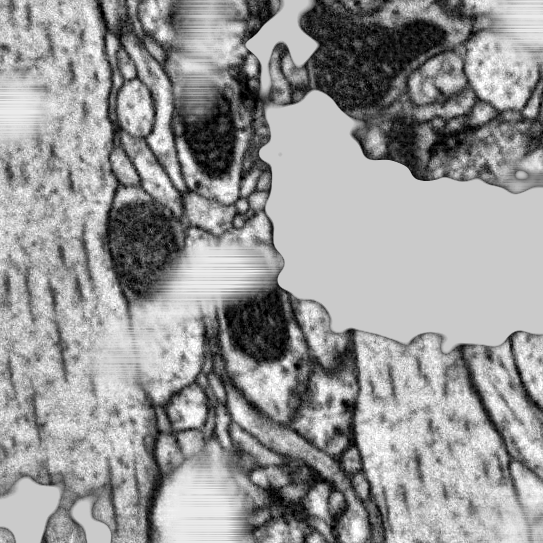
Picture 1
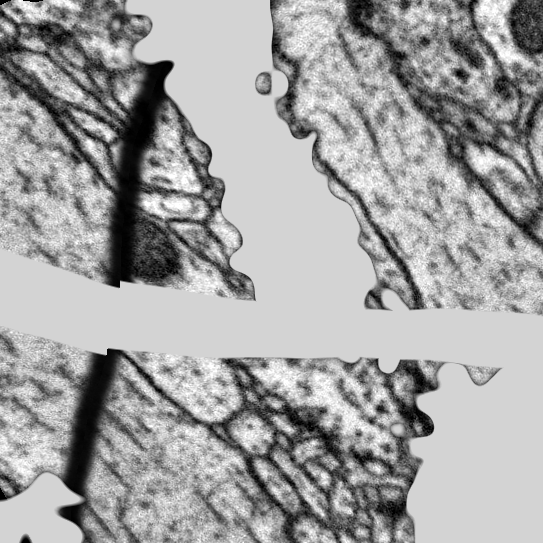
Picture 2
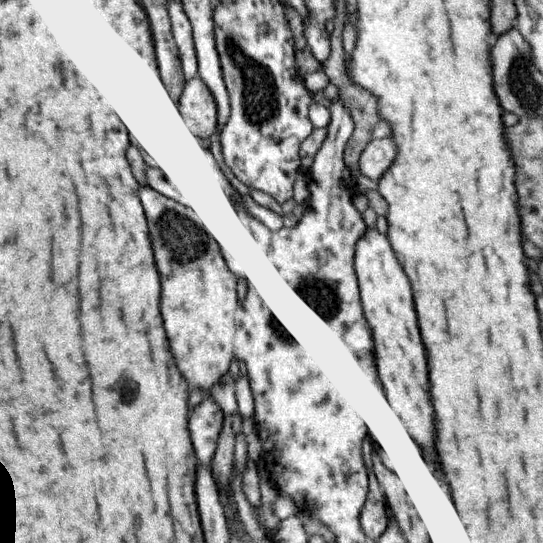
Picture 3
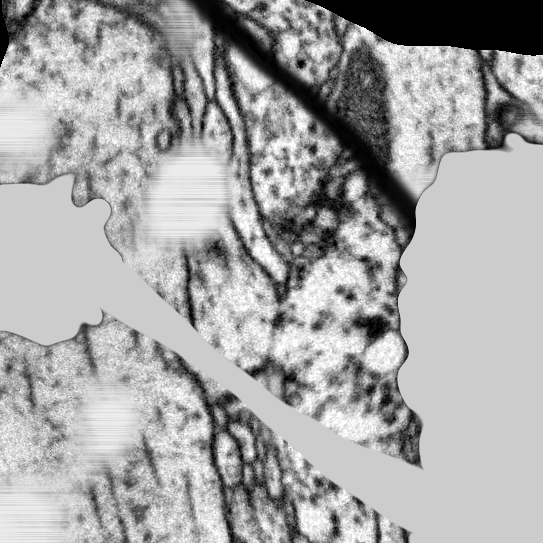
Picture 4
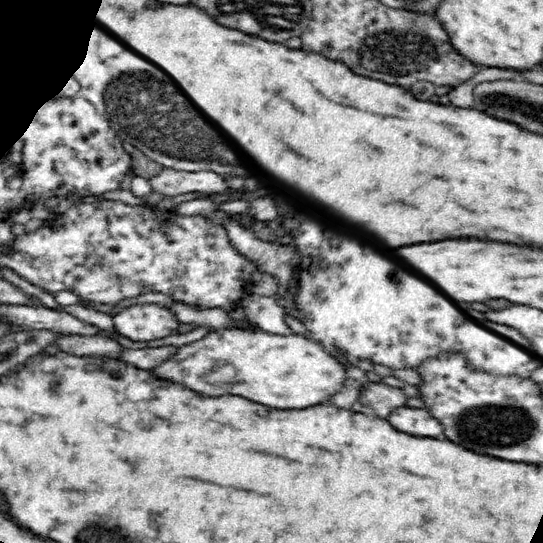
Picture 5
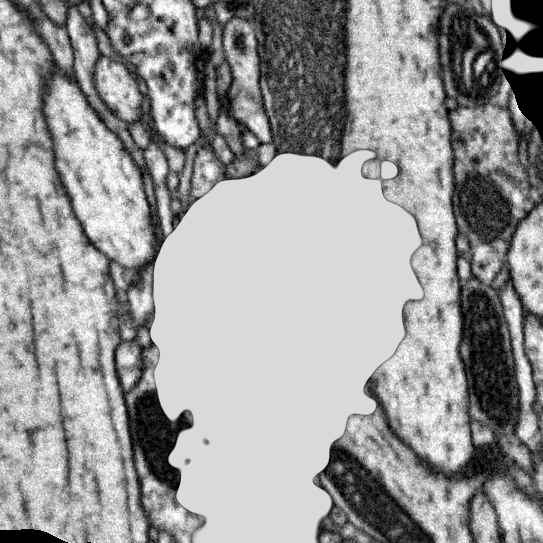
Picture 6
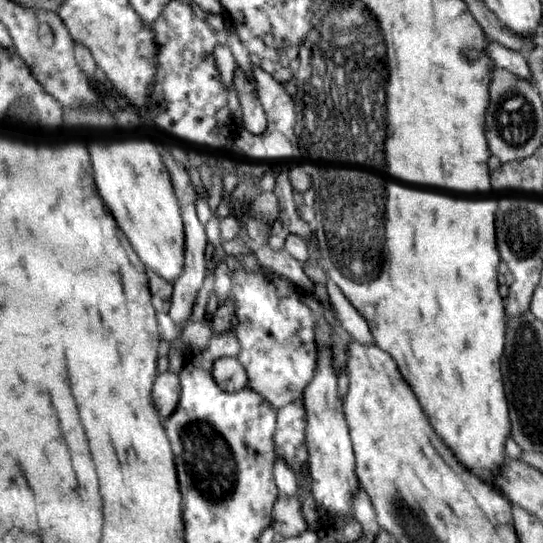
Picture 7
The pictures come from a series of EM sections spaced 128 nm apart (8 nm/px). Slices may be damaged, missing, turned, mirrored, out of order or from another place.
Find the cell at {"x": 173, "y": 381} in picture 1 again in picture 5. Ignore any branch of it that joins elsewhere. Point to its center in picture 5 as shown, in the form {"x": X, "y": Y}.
{"x": 280, "y": 372}

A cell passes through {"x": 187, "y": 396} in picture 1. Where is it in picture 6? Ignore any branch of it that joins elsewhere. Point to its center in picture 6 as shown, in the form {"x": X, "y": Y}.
{"x": 129, "y": 366}

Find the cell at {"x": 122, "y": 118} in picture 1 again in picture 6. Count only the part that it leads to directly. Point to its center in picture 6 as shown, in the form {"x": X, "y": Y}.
{"x": 117, "y": 88}

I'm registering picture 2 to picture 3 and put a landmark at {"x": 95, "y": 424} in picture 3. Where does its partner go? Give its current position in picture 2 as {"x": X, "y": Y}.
{"x": 136, "y": 473}

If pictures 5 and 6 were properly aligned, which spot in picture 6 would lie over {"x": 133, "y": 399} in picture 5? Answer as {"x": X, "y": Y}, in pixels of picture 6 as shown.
{"x": 35, "y": 101}

